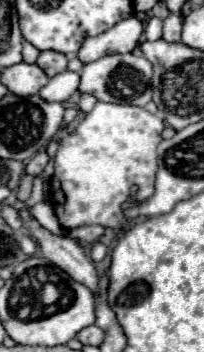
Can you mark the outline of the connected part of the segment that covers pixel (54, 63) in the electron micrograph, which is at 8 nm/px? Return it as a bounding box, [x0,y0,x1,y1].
[36,52,68,78]

